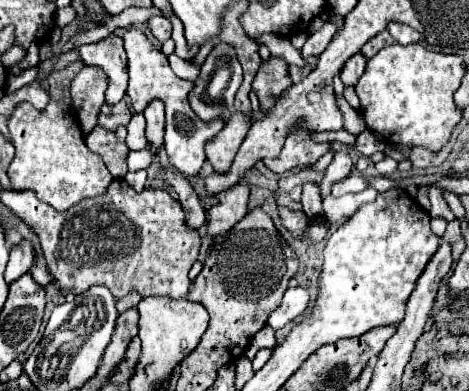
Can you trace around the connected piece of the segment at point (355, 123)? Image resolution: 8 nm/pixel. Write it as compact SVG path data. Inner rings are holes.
M336 96L336 106L340 108L340 112L342 112L342 116L344 116L344 130L346 130L346 132L358 136L360 132L366 130L366 124L364 124L360 112L356 112L342 96Z

